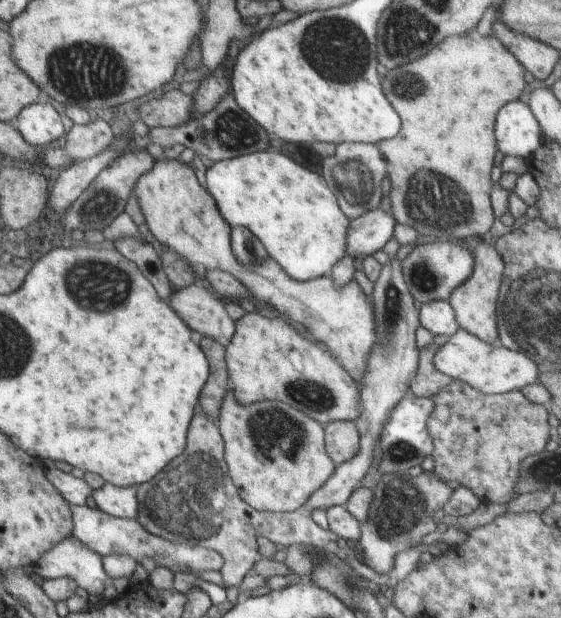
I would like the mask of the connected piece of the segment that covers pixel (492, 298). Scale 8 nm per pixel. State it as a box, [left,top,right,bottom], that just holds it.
[449,237,504,344]

